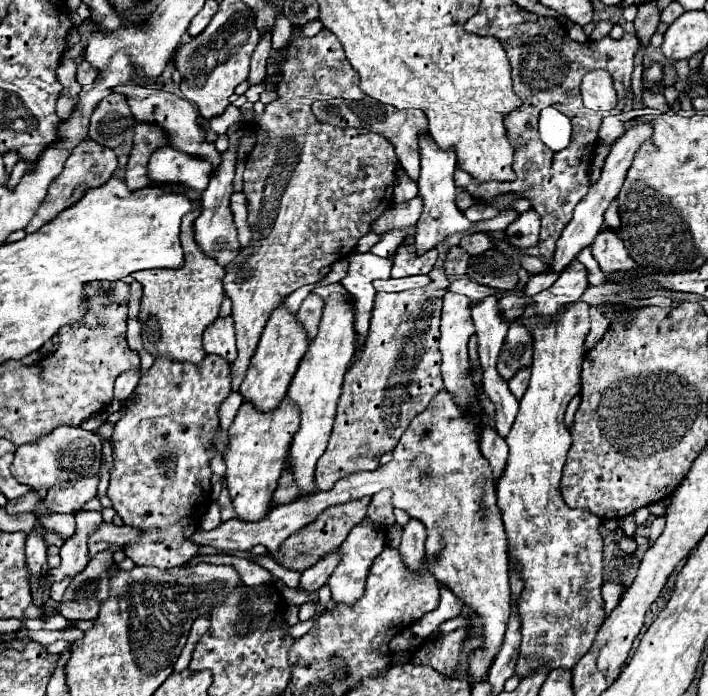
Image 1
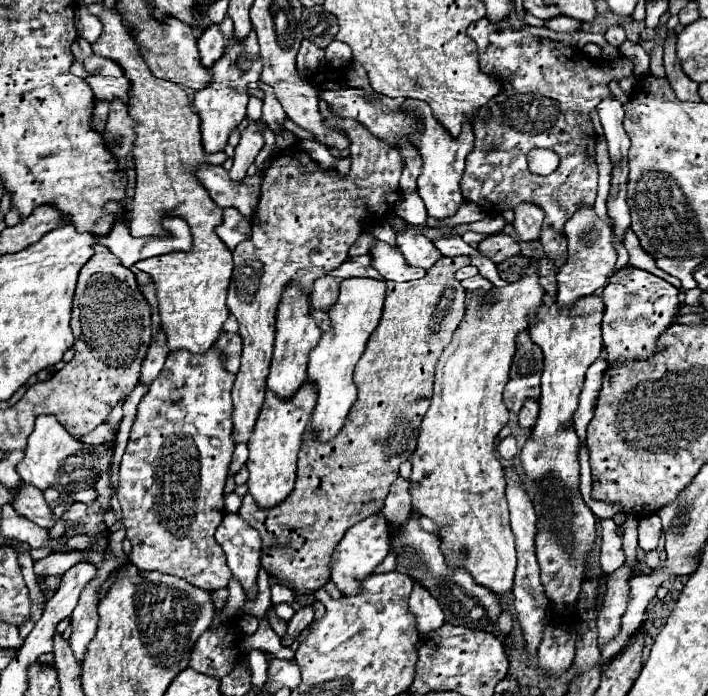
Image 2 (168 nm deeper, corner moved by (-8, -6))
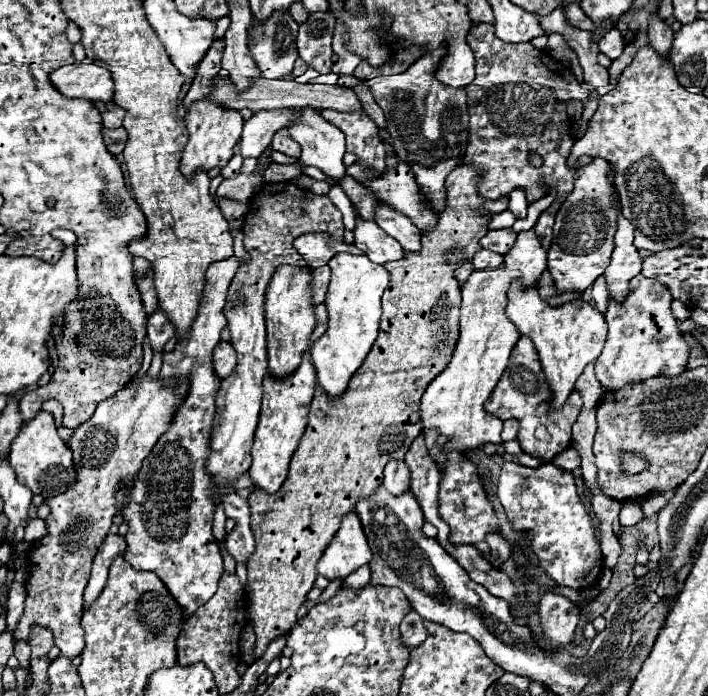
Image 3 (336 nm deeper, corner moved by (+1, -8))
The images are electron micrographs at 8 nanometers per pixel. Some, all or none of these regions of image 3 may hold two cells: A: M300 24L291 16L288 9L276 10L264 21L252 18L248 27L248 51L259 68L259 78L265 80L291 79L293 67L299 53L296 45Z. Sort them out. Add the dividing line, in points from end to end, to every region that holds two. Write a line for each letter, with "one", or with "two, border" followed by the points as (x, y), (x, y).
A: one

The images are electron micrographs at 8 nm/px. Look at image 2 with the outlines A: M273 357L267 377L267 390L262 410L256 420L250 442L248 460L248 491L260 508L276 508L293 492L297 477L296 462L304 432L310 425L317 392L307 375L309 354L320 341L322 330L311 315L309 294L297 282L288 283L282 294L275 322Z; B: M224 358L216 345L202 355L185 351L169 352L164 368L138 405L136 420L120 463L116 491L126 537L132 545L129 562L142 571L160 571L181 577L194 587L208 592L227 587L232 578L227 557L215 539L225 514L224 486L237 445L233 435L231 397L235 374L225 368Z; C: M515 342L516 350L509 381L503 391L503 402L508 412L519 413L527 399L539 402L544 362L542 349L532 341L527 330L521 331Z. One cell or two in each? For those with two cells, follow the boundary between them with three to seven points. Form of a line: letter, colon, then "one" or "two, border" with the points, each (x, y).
A: two, border (308, 380), (288, 397), (280, 397), (269, 388), (267, 389)
B: one
C: one

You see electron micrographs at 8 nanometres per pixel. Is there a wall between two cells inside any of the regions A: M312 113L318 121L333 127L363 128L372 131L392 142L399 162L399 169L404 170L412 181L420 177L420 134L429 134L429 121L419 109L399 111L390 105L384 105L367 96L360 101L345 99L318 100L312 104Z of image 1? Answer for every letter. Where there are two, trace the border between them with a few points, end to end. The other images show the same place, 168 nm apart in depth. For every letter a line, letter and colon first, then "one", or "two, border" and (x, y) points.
A: one

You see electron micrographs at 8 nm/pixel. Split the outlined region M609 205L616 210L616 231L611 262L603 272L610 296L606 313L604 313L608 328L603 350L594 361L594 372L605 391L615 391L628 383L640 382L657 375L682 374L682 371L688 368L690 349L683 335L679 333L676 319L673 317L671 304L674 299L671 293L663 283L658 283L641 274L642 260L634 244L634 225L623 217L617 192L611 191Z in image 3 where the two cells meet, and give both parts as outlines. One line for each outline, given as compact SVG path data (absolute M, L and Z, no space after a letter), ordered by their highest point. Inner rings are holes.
M611 191L609 205L616 210L616 231L611 262L603 272L610 298L623 302L629 291L629 280L641 274L642 260L634 244L634 225L622 215L617 192Z
M638 274L629 280L629 291L623 302L608 300L604 317L607 334L603 350L594 361L594 372L604 390L615 391L628 383L640 382L657 375L676 376L688 368L689 344L679 333L673 317L671 293L663 283Z

